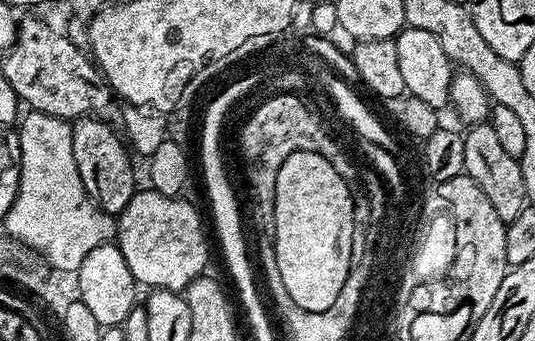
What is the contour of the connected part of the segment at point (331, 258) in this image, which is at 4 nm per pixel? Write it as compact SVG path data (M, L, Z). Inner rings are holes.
M305 147L279 162L276 178L276 225L274 238L276 257L274 263L282 275L283 286L291 299L304 312L326 312L334 306L334 301L342 292L347 275L352 269L351 247L355 231L354 202L349 182L338 175L328 159L312 153Z

